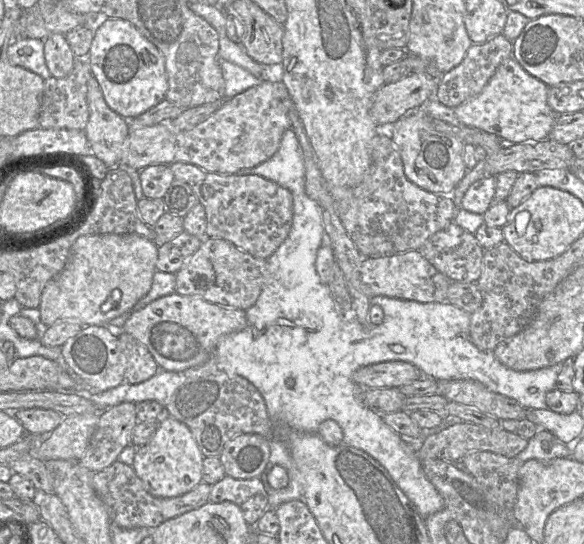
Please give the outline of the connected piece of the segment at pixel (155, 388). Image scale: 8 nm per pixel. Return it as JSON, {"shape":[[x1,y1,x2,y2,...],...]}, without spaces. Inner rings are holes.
{"shape":[[287,129,282,135,281,141,280,141,280,146,276,153,269,158,268,160,262,162,261,164,253,167,253,168,247,168,247,169,242,169,240,170,242,172,247,172,247,174,250,173,250,175,259,175,262,176,268,180,271,180,278,185,288,189,293,197,293,219,292,219,292,225,291,229,289,231,289,234,287,238,282,242,282,244,276,249,276,251,266,259,267,261,267,283,265,284,264,288,262,289,257,301,253,306,245,310,246,312,246,318,247,318,247,327,244,328,243,330,228,334,223,336,218,343,216,344,210,358,202,365,196,366,193,368,189,368,187,370,181,371,181,372,171,372,171,371,165,371,160,369,159,372,150,378,149,380,140,383,140,384,129,384,127,382,122,383,121,385,109,389,104,392,96,392,89,390,89,393,86,395,88,398,97,406,99,411,103,411,105,409,108,409,110,407,117,406,121,403,125,402,130,402,134,404,138,404,144,401,156,401,160,403,162,406,166,407,167,404,169,403,171,397,173,394,176,392,178,388,183,386,185,383,197,380,202,377,206,377,209,375,214,375,217,373,226,373,228,375,237,375,240,377,245,378,248,380,260,393,262,396,265,404,266,404,266,409,268,416,270,418,270,422,272,425,272,435,273,435,273,429,274,429,274,436,276,436,278,439,280,439,282,431,279,430,282,429,283,431,288,428,288,432,291,432,291,426,294,430,294,432,303,432,303,433,316,433,318,426,325,420,334,420,339,427,341,428,343,432,343,441,340,444,345,444,348,446,352,446,354,448,360,449,364,452,366,452,368,455,370,455,372,458,374,458,377,462,379,462,389,473,389,475,392,477,394,482,398,485,398,487,403,491,403,493,408,497,408,499,412,502,414,505,415,509,419,513,419,515,422,517,422,519,426,519,428,516,440,511,441,509,444,508,444,500,442,496,439,494,439,492,436,490,436,488,433,486,433,484,428,480,426,477,422,467,421,467,421,461,419,460,416,452,414,451,413,447,411,444,407,443,398,433,396,433,394,430,392,430,389,426,387,426,382,417,380,415,377,415,373,411,371,411,363,401,363,391,367,389,363,389,356,385,353,380,352,380,352,375,353,373,365,366,369,366,372,364,377,364,380,362,390,362,390,361,404,361,404,362,409,362,413,364,415,367,417,367,420,372,422,373,422,377,430,377,433,378,437,381,450,381,450,380,474,380,477,381,481,384,483,384,487,389,489,389,492,392,504,395,506,397,514,399,516,402,518,402,522,407,526,409,547,409,547,403,546,403,546,394,550,392,551,390,555,389,555,382,556,379,561,372,562,369,562,364,555,364,550,367,546,368,540,368,537,370,530,370,530,371,515,371,512,370,506,366,504,366,502,363,500,363,497,358,494,355,493,351,481,351,479,350,471,341,471,336,470,336,470,318,471,314,465,312,464,310,454,306,453,304,450,304,449,302,416,302,416,301,411,301,411,300,403,300,399,298,392,298,392,297,387,297,387,296,375,296,370,298,370,303,375,303,375,305,379,305,384,312,384,319,381,324,376,325,376,326,363,326,361,325,357,319,353,316,352,312,343,312,334,302,332,295,329,291,329,288,326,284,322,283,320,280,320,277,317,274,316,267,315,267,315,261,317,257,317,251,321,245,326,243,325,239,325,230,322,222,322,214,321,210,313,199,311,199,306,191,305,191,305,167,304,167,304,158,303,158,303,152,301,149,301,146,299,144,299,141,297,139,296,134,292,129],[288,379,294,380,294,385,292,388,288,388,286,386,286,381]]}

